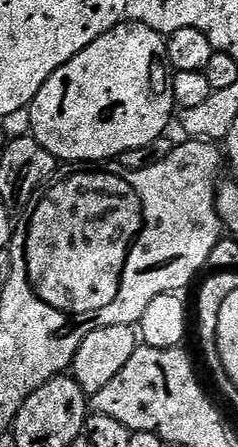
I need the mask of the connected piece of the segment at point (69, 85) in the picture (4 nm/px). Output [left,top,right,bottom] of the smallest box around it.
[29,22,176,162]

